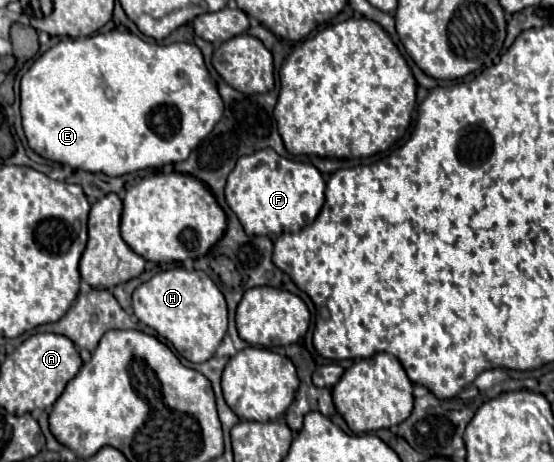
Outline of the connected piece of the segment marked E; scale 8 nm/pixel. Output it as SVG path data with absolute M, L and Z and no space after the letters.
M122 25L104 35L65 37L42 53L22 77L20 101L22 125L32 151L44 159L108 177L184 161L224 111L222 97L196 45L146 43Z

